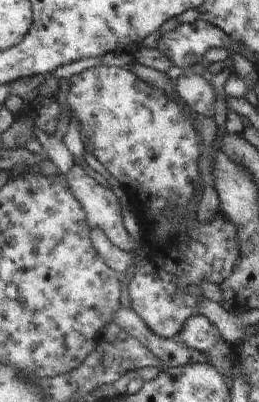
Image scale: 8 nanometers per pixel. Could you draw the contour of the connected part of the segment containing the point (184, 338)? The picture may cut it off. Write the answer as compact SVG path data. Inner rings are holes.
M195 314L184 321L180 332L173 337L173 340L204 352L206 349L213 347L219 338L223 339L217 332L217 328L205 316Z

